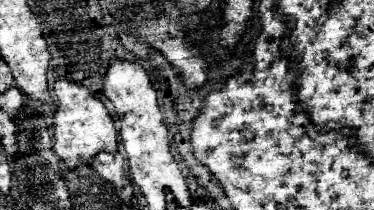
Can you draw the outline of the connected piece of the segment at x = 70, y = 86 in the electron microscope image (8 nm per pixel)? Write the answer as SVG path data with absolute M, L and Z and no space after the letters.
M60 78L54 84L54 94L58 98L58 110L54 114L54 152L70 168L76 168L76 164L90 160L100 152L117 152L118 132L114 122L104 104L88 88Z

